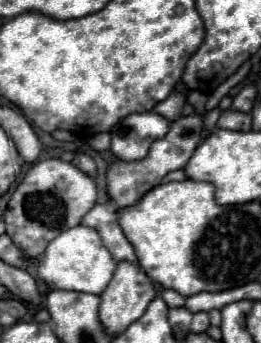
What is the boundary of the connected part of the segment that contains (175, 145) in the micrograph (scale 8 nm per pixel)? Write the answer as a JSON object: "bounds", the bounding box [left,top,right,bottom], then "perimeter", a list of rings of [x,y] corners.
{"bounds":[106,112,204,210],"perimeter":[[[196,112],[190,116],[182,116],[170,124],[170,130],[166,136],[152,142],[150,152],[144,160],[138,160],[138,162],[116,160],[116,162],[112,162],[106,170],[106,192],[108,192],[108,198],[112,200],[114,208],[120,210],[120,208],[134,206],[148,190],[158,186],[168,172],[184,168],[186,162],[190,160],[190,154],[196,150],[196,146],[202,140],[202,134],[204,134],[202,122],[204,122],[204,116],[196,114]]]}

